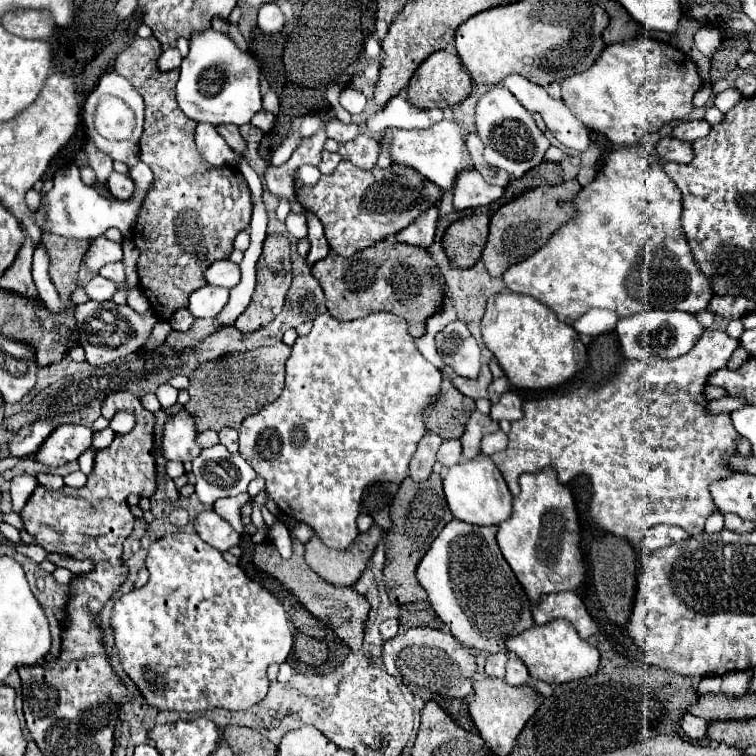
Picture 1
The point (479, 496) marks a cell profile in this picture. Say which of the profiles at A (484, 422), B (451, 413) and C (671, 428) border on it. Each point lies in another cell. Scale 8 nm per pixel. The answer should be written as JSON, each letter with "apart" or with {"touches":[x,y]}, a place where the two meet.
{"A":{"touches":[472,458]},"B":"apart","C":{"touches":[502,475]}}

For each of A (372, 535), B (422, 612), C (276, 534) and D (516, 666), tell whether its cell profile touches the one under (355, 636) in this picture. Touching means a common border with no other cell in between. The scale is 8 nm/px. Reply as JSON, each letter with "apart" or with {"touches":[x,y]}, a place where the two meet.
{"A":{"touches":[318,574]},"B":"apart","C":{"touches":[278,550]},"D":"apart"}

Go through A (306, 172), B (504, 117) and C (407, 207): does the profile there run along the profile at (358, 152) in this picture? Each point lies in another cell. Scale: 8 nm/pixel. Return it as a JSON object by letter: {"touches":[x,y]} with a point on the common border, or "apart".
{"A":"apart","B":"apart","C":{"touches":[356,165]}}

